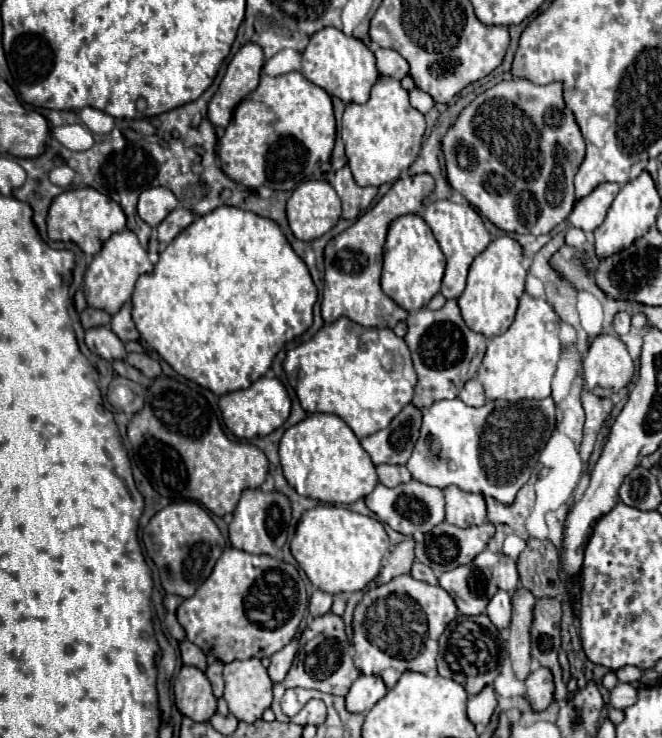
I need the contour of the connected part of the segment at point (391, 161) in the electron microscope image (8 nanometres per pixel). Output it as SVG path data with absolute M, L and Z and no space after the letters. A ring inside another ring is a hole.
M379 77L371 89L371 97L365 105L349 103L343 113L341 137L345 143L345 155L359 187L383 185L395 181L417 159L425 133L425 117L411 107L407 91L397 79Z

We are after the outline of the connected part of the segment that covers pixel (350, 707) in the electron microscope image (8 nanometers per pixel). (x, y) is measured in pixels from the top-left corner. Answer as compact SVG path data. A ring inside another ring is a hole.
M361 675L349 689L345 701L347 711L351 713L367 713L379 699L387 695L387 687L379 677Z

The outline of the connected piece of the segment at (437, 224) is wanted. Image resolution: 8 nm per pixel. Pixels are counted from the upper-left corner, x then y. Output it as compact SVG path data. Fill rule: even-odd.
M445 199L433 201L419 215L431 227L431 231L433 231L433 235L435 235L435 239L437 239L437 243L439 243L439 247L447 259L447 269L445 269L441 293L447 293L447 299L457 299L465 289L469 265L491 243L489 231L485 229L483 219L479 217L479 213L473 207L463 207L463 205L457 205L453 201L445 201Z

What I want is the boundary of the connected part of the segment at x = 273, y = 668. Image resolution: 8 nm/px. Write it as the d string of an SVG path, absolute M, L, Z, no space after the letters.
M293 639L289 645L285 645L281 651L277 651L273 657L271 657L271 665L269 665L269 677L273 683L281 683L293 663L293 657L295 657L295 651L297 651L297 639Z

